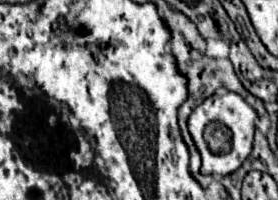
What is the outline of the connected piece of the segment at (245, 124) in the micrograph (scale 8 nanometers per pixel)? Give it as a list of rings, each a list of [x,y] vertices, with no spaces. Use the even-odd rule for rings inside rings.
[[[223,90],[225,94],[213,94],[205,98],[189,116],[189,132],[199,148],[203,160],[203,174],[231,174],[235,172],[251,154],[255,118],[257,112],[235,92]]]

